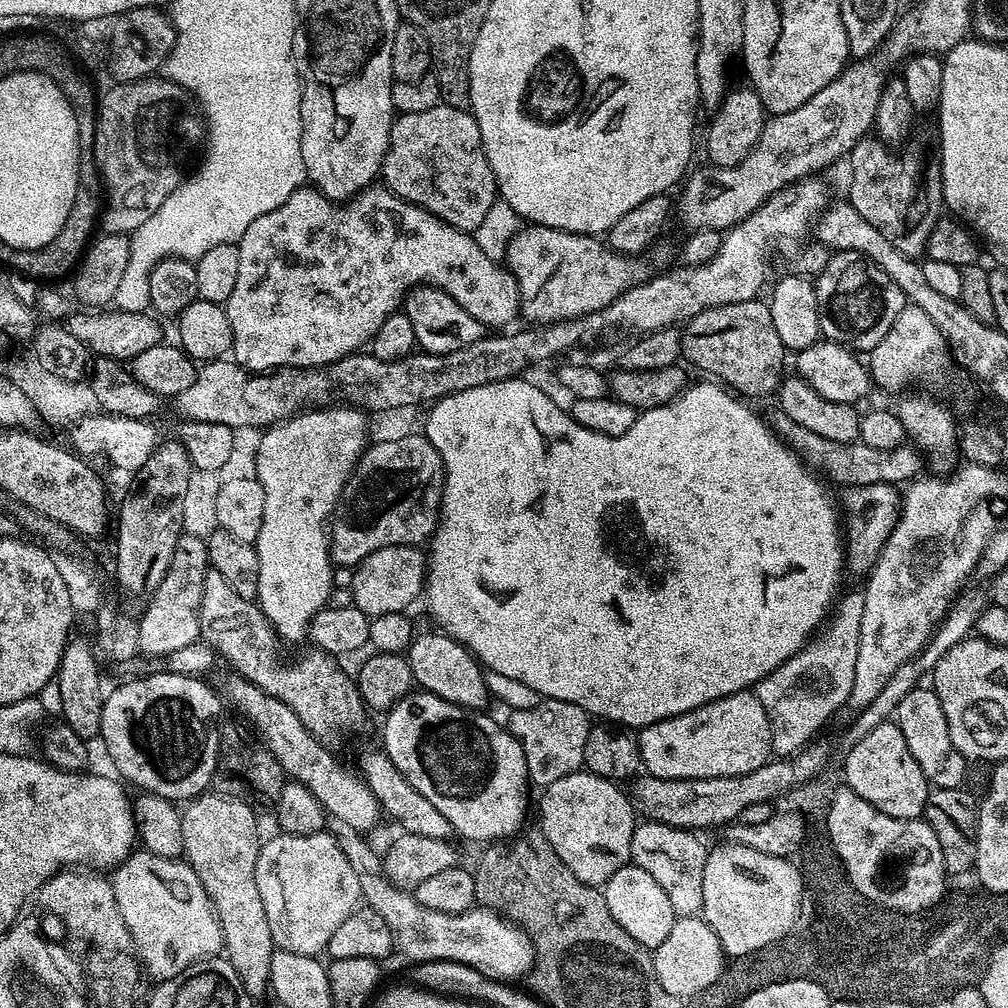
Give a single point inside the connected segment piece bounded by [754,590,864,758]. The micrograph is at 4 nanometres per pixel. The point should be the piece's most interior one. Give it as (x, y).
(800, 696)

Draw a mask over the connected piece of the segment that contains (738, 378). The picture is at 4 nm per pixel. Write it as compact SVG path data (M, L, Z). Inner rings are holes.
M763 299L743 300L708 308L683 325L682 335L683 359L709 372L712 375L709 377L715 378L733 393L744 398L771 397L779 388L785 371L786 349L782 338L778 338L778 330L774 330L774 318L770 318L770 310Z

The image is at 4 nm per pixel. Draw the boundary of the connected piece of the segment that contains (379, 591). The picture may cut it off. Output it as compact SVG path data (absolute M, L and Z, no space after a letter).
M410 544L398 546L386 546L382 550L374 550L374 554L367 556L363 562L355 565L352 576L352 600L351 603L358 610L362 610L370 618L404 612L415 602L421 599L424 590L424 577L426 575L426 556L419 547Z

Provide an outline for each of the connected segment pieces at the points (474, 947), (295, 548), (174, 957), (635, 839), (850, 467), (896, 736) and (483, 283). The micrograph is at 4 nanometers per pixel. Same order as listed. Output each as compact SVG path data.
M332 820L330 831L342 846L342 854L346 854L346 858L350 858L350 864L360 875L360 890L367 907L373 908L378 914L382 914L386 926L390 926L392 931L395 947L399 951L401 948L409 956L409 961L453 960L454 962L473 965L481 970L492 968L491 975L501 982L516 982L519 976L526 975L527 977L533 971L534 953L531 938L522 927L509 922L499 911L487 907L473 906L467 912L455 916L454 914L442 914L438 910L430 910L426 906L422 906L422 902L418 902L411 891L399 888L385 876L381 853L379 851L376 853L368 845L368 838L363 833L354 830L354 826L350 826L341 820Z
M354 406L304 410L267 429L256 448L253 471L265 495L262 529L254 542L259 564L259 594L256 600L281 641L303 641L314 614L329 603L334 565L328 525L339 505L345 483L355 472L356 464L369 443L365 416L361 409Z
M136 850L111 873L110 881L117 899L118 910L121 911L122 919L129 928L135 947L138 949L139 962L143 971L153 976L153 981L169 980L182 974L182 970L197 964L200 960L221 955L224 948L224 935L216 912L198 874L183 859L171 860L155 856L153 852L147 850Z
M648 820L647 822L637 823L634 834L632 835L632 858L631 863L635 867L646 870L658 886L662 886L662 891L666 898L670 898L670 906L674 906L677 917L695 916L704 907L702 900L702 874L706 874L706 858L709 849L704 848L704 844L699 840L695 831L687 828L675 828L669 824L662 824L658 820Z
M779 410L773 412L773 416L770 416L770 427L772 431L775 432L776 435L784 441L784 445L786 445L786 447L790 449L791 452L796 453L796 455L799 456L800 459L803 460L804 463L807 464L813 472L819 474L825 481L831 482L833 485L835 485L834 483L840 484L839 486L843 486L844 488L853 488L854 486L874 486L875 484L895 484L900 486L905 482L915 481L917 477L921 475L920 464L922 468L922 453L919 448L913 446L911 443L905 442L903 444L899 444L898 446L894 446L894 450L877 450L871 448L871 446L866 446L865 444L859 442L853 442L851 444L843 444L842 442L830 442L830 438L822 438L822 434L814 434L814 430L806 430L806 426L798 426L798 422L794 422L794 418L786 418L786 414L784 412Z
M895 722L874 726L874 730L858 742L858 746L849 750L842 771L847 788L858 794L858 798L870 802L870 806L882 814L890 814L890 818L899 820L919 820L923 817L930 785L926 774L922 774L922 766L914 762L914 754L910 754L910 746L906 746L906 738L902 738L902 730Z
M301 186L294 194L290 194L290 198L286 198L286 202L282 202L282 206L270 210L270 214L262 214L262 218L254 218L254 222L246 226L246 234L242 234L238 242L238 282L234 285L234 294L230 294L226 305L232 331L231 355L236 363L241 364L249 372L271 372L278 368L318 368L321 364L332 364L344 356L359 353L363 349L360 347L379 333L386 318L401 307L409 290L419 288L421 284L430 284L433 288L440 288L446 294L450 294L450 298L454 298L454 302L458 302L458 306L462 306L462 310L466 310L470 318L474 318L488 330L507 329L504 327L512 319L520 316L518 282L507 267L501 266L497 261L486 258L486 254L482 254L475 235L450 226L444 220L439 220L434 213L411 204L408 200L398 198L390 189L383 186L364 188L351 200L343 202L327 200L318 189Z

